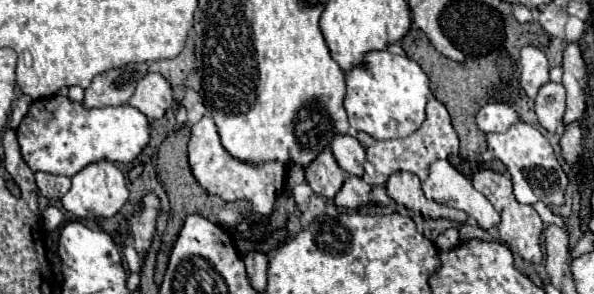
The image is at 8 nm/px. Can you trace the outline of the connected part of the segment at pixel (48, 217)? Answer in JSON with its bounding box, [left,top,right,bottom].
[41,205,65,231]

